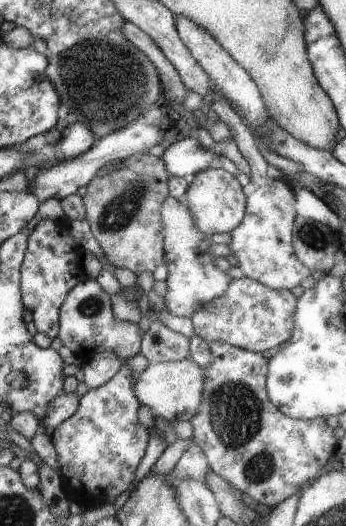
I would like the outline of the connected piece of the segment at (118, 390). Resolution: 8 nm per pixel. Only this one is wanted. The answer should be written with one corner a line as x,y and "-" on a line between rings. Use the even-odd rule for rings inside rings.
124,362
119,372
105,384
89,389
80,398
78,409
52,432
51,442
58,454
58,474
70,500
80,502
84,510
113,503
117,496
133,486
135,471
145,454
150,429
137,419
140,402
133,389
133,374

